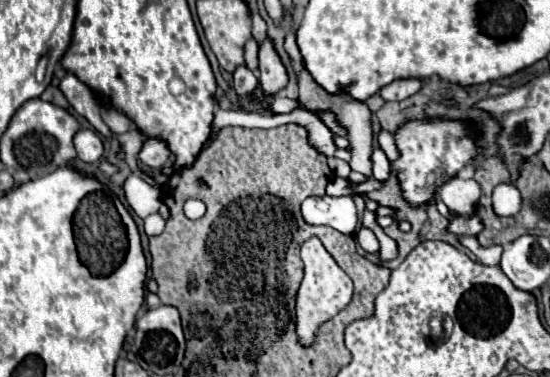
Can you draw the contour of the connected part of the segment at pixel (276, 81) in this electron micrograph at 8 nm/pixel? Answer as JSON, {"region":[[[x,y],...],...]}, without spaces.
{"region":[[[269,37],[259,43],[259,83],[265,95],[275,95],[287,85],[287,69]]]}

